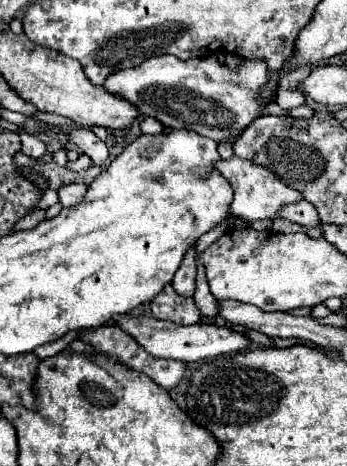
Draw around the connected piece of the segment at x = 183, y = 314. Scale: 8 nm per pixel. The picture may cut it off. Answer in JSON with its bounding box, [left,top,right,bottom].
[150,284,200,324]

